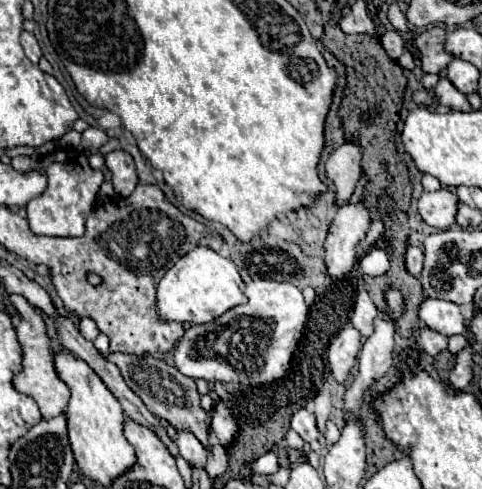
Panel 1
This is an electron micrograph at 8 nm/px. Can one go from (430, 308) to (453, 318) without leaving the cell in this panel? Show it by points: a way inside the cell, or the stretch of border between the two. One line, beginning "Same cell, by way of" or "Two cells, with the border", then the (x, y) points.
Same cell, by way of (442, 322)

